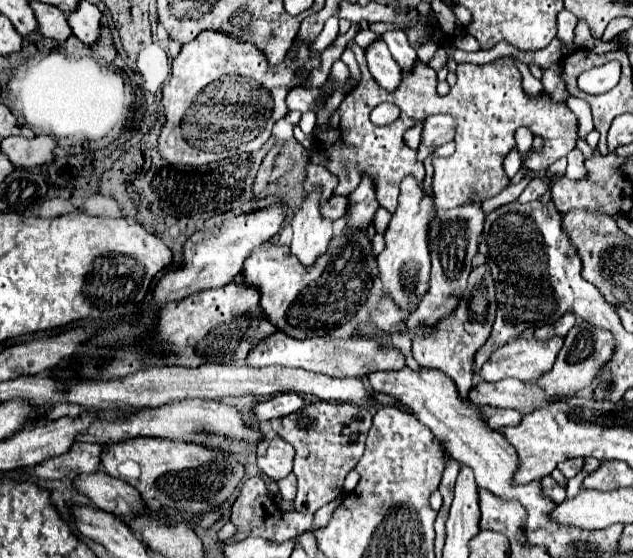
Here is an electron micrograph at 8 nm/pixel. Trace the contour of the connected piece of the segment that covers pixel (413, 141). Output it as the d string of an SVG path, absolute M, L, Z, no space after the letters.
M419 121L415 127L411 127L411 129L403 135L405 145L411 147L411 149L417 149L419 143L421 143L421 131L423 131L423 121Z

